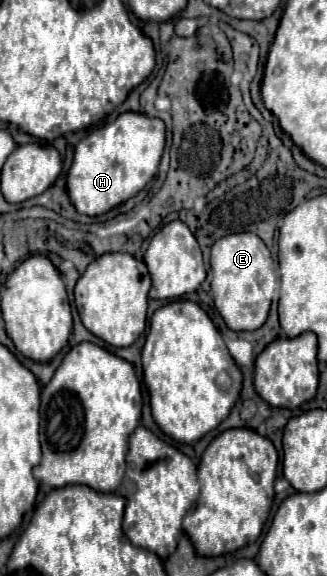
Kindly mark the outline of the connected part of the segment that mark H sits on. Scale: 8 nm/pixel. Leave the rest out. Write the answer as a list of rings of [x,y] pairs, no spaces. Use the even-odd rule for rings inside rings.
[[[121,113],[113,123],[105,123],[93,129],[87,137],[83,137],[77,143],[73,165],[67,173],[67,193],[75,209],[81,215],[97,217],[137,195],[157,173],[163,147],[165,147],[165,123],[161,119],[149,119],[143,113]]]

